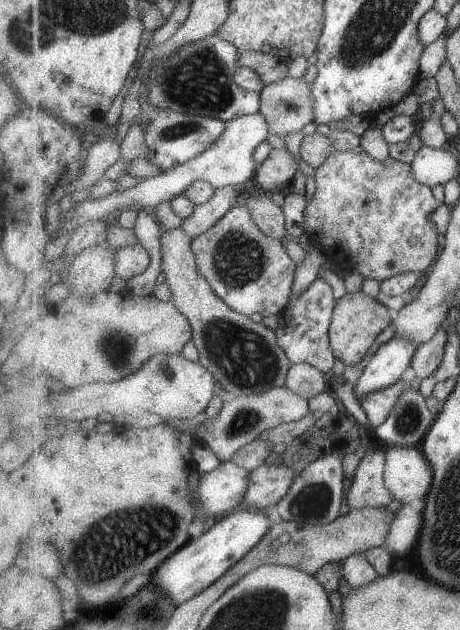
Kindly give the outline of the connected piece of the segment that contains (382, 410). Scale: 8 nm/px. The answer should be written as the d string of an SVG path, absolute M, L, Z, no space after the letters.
M415 376L414 379L406 381L405 379L400 379L395 385L391 387L385 387L381 391L375 391L375 393L369 393L366 397L360 400L360 405L365 411L368 421L373 429L378 428L383 425L393 407L397 405L399 397L407 391L407 389L419 389L421 385L421 379Z

